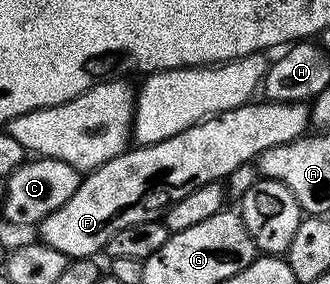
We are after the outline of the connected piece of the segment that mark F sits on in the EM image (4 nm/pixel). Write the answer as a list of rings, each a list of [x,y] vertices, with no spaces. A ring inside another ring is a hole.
[[[273,100],[256,103],[219,112],[157,144],[129,147],[121,156],[92,169],[67,201],[40,221],[39,243],[54,246],[54,250],[62,250],[62,254],[74,260],[95,257],[95,252],[107,249],[118,230],[161,219],[170,202],[186,198],[198,186],[227,181],[238,166],[251,164],[260,153],[294,142],[309,131],[307,103],[283,104]]]

